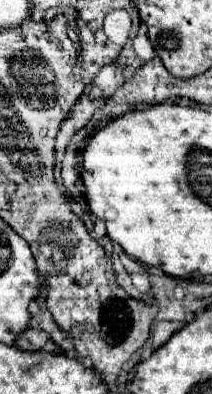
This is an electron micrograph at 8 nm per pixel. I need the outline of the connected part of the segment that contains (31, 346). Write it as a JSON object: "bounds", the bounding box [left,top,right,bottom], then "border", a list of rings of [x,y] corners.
{"bounds":[17,328,49,352],"border":[[[29,328],[25,330],[19,338],[17,338],[17,348],[19,350],[27,350],[27,352],[37,352],[45,346],[45,342],[49,340],[49,334],[43,332],[43,330],[35,330],[35,328]]]}

